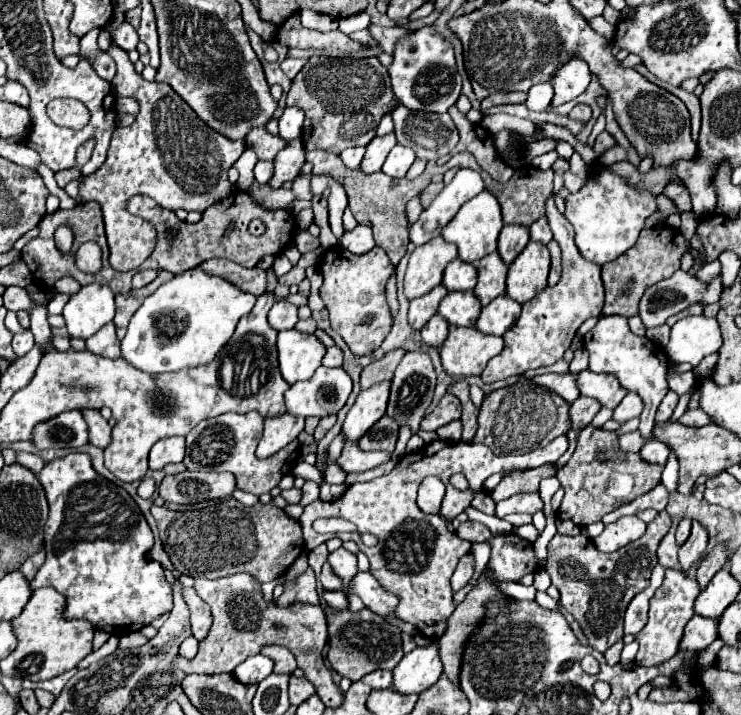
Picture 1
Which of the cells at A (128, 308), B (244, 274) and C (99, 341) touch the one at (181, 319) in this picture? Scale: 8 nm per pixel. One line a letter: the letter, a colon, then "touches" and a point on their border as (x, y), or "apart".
A: touches (146, 297)
B: touches (227, 281)
C: touches (120, 348)

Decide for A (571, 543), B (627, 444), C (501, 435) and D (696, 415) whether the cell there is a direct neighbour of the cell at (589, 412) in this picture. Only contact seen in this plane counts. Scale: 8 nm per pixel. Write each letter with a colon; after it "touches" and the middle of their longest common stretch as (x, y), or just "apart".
A: apart
B: apart
C: touches (569, 417)
D: apart

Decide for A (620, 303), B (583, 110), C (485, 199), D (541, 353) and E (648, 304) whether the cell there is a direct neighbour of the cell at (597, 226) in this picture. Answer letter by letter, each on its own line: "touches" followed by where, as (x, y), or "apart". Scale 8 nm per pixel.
A: touches (624, 251)
B: apart
C: apart
D: touches (576, 243)
E: apart

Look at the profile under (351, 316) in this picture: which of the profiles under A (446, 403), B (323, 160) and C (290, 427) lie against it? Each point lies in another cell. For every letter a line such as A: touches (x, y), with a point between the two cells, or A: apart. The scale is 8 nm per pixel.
A: apart
B: touches (387, 257)
C: apart

